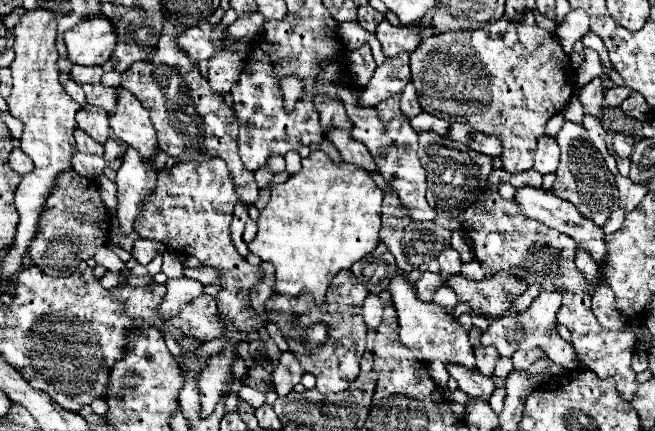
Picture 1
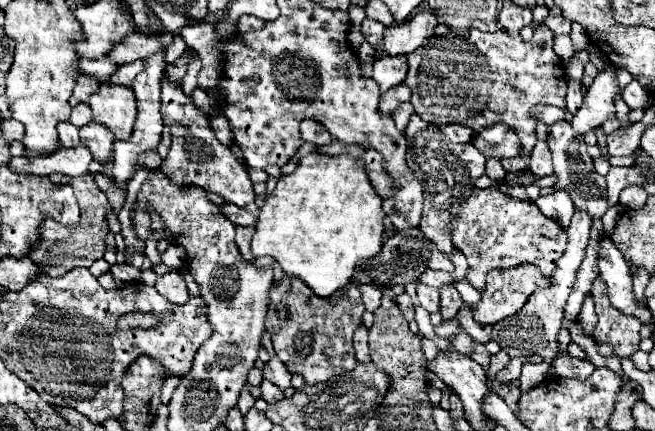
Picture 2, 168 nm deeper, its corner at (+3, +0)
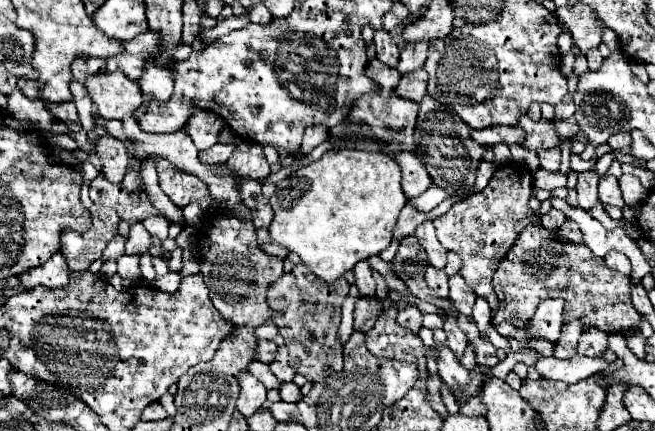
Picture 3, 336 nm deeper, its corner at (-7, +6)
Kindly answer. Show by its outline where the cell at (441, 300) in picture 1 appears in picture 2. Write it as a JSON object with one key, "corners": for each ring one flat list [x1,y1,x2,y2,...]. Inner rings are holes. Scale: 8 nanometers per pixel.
{"corners":[[416,284,416,290,418,290,418,300,422,304,422,308,426,308,428,312,438,312,440,308,440,294,436,288,430,288,426,284]]}

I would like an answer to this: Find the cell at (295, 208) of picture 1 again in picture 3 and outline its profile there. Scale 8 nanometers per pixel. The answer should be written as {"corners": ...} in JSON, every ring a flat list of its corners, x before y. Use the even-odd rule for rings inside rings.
{"corners":[[330,150,320,160,298,168,282,182,276,184,276,192,270,196,274,220,268,226,270,240,296,252,300,260,326,284,338,280,356,262,366,260,386,250,392,242,392,230,398,214,408,198,400,188,400,166,386,154,362,152,362,150]]}

